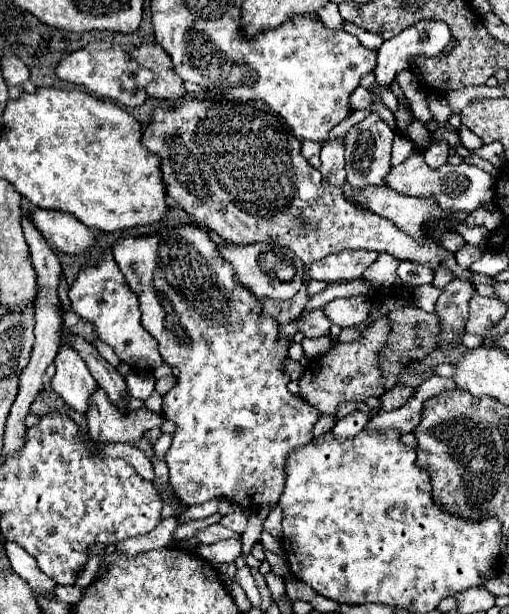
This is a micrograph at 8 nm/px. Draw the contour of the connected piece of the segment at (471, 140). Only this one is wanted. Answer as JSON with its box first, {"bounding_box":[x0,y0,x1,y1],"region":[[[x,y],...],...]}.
{"bounding_box":[460,125,482,149],"region":[[[460,125],[460,139],[462,139],[462,143],[464,143],[464,147],[468,147],[468,149],[478,149],[478,147],[482,147],[482,141],[468,129],[468,127],[464,127],[464,125]]]}

